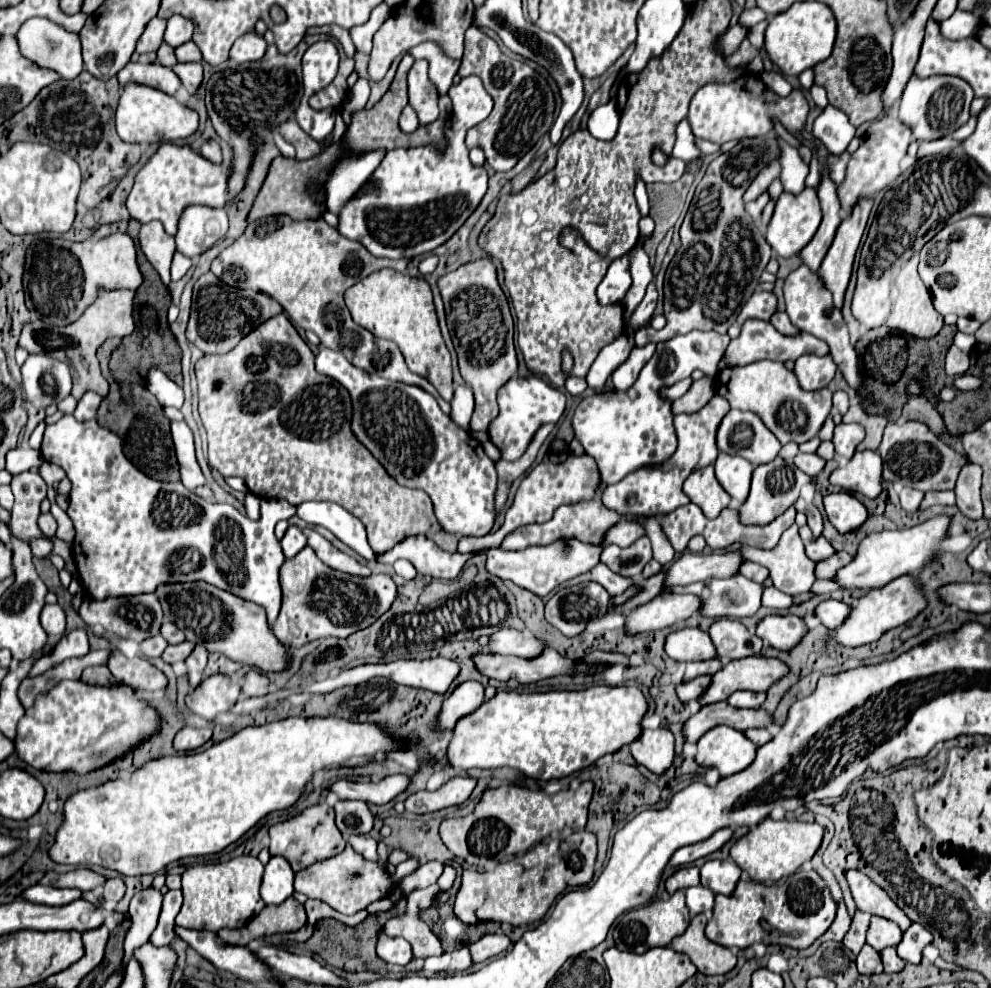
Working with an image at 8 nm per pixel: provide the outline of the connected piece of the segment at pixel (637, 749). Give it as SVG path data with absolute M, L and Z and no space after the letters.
M644 729L642 735L630 743L632 757L656 775L670 769L674 761L674 735L666 729Z

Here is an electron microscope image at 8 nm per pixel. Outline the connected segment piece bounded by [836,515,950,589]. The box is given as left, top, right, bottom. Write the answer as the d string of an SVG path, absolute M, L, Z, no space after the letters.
M934 515L932 519L928 519L920 525L914 525L910 529L872 533L860 543L860 549L858 549L854 561L838 571L836 583L846 589L852 589L852 587L878 589L896 577L914 575L918 569L924 567L924 563L928 559L940 559L942 543L948 535L948 527L950 527L948 515Z

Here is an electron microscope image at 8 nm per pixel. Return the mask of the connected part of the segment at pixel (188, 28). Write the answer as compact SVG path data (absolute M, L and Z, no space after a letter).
M170 17L166 31L164 31L164 41L170 47L178 47L184 41L192 39L192 29L194 29L194 25L190 21L186 21L186 17Z

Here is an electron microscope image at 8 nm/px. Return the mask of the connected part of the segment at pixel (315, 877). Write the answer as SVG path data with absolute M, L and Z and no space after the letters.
M344 849L344 853L336 857L330 857L322 863L314 863L298 871L294 875L294 891L304 893L308 899L320 899L344 915L354 915L356 911L366 909L370 903L388 897L394 891L394 885L398 885L402 877L414 873L418 867L420 867L420 861L414 861L414 857L406 859L404 863L392 869L376 861L364 859L354 849Z

